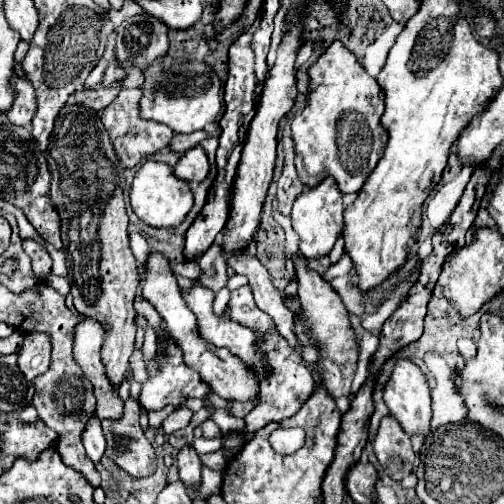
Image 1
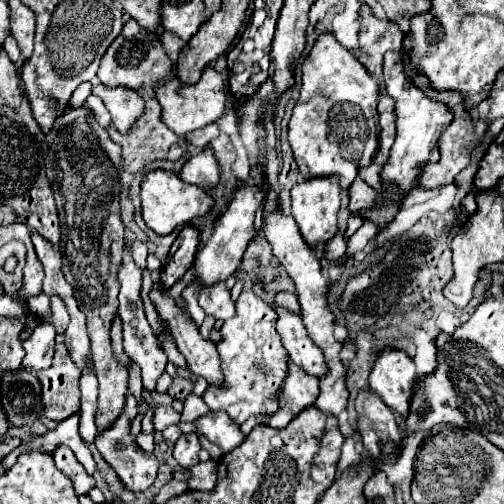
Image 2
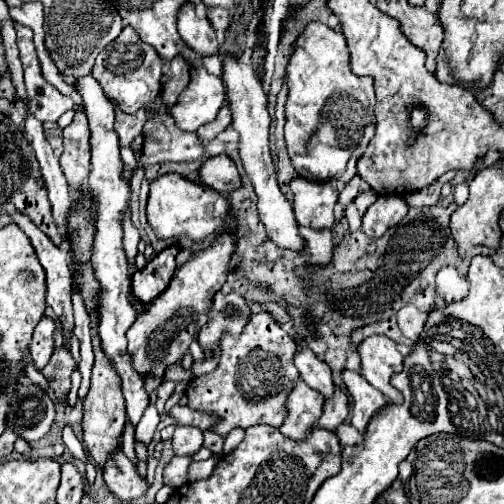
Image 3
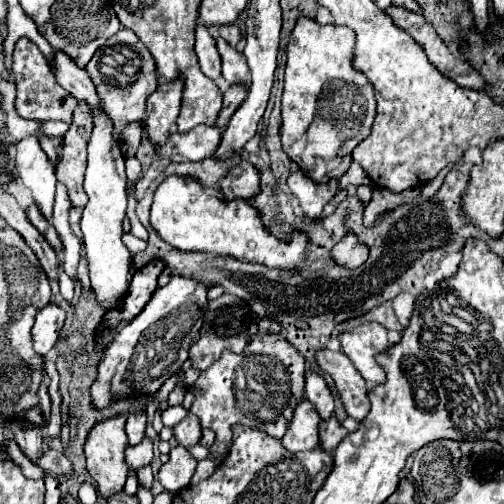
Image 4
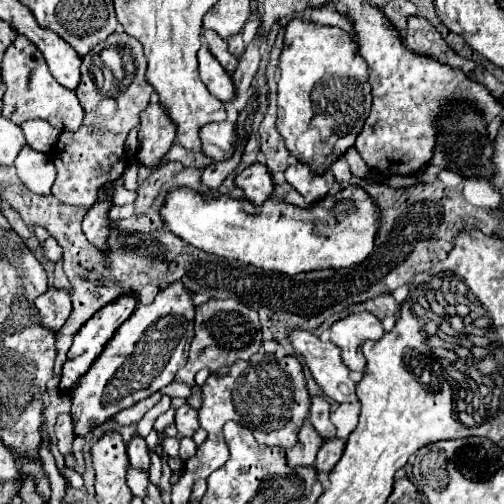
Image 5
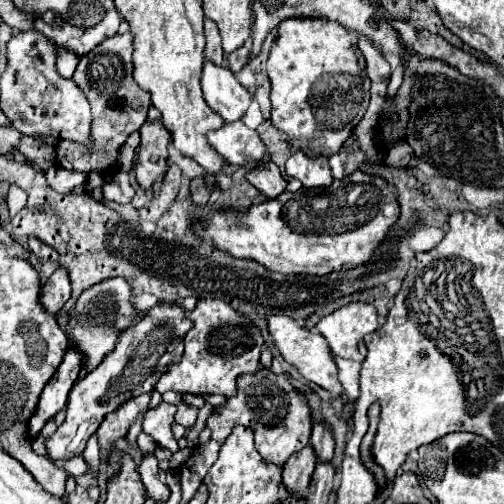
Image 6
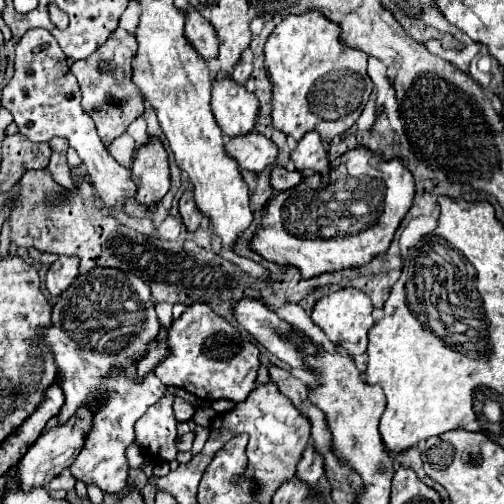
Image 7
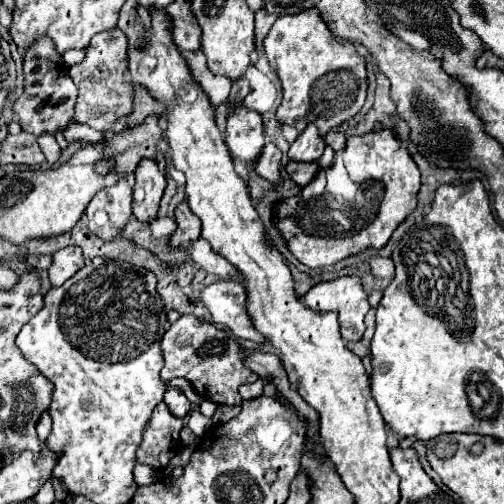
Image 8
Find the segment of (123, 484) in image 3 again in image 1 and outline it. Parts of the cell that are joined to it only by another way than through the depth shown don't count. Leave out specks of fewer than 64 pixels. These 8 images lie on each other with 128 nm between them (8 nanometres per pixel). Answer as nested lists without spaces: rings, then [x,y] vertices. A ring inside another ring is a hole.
[[[128,398],[124,412],[118,420],[102,420],[106,436],[106,454],[132,478],[146,478],[156,472],[156,452],[146,440],[138,424],[140,406],[134,398]]]

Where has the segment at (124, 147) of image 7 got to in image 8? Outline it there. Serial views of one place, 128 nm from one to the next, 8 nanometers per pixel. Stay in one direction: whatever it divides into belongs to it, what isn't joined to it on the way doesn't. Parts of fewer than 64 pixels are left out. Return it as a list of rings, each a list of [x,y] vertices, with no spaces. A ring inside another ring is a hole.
[[[72,122],[70,128],[66,128],[64,132],[66,140],[72,142],[72,140],[86,140],[86,142],[98,142],[104,138],[104,132],[100,132],[100,136],[94,136],[94,130],[86,124],[80,124],[80,122]]]

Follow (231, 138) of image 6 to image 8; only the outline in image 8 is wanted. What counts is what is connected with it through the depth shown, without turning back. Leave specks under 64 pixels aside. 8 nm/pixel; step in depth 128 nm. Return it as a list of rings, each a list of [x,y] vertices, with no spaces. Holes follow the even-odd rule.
[[[268,142],[264,146],[264,152],[260,154],[260,160],[256,162],[256,172],[266,178],[268,182],[272,184],[282,184],[282,178],[280,178],[280,158],[282,158],[282,152],[272,144]]]

